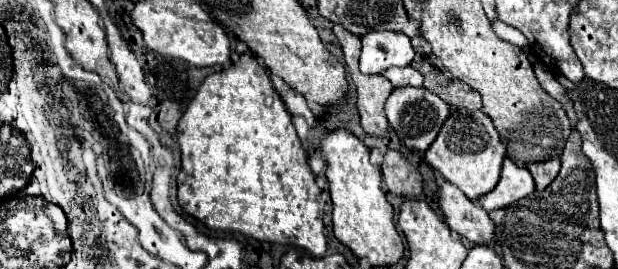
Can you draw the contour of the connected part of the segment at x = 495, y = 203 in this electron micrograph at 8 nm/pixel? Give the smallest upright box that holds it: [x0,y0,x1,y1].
[478,159,536,213]

